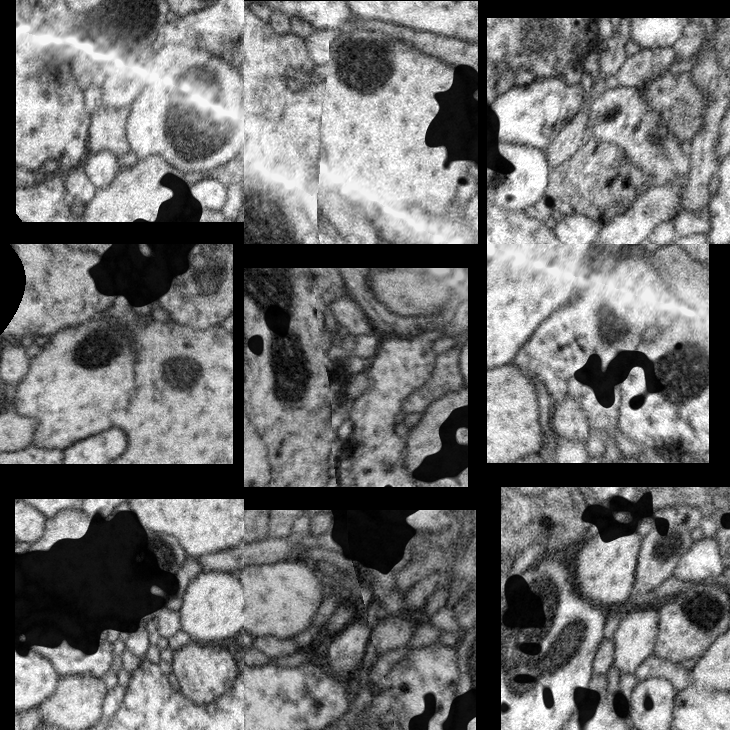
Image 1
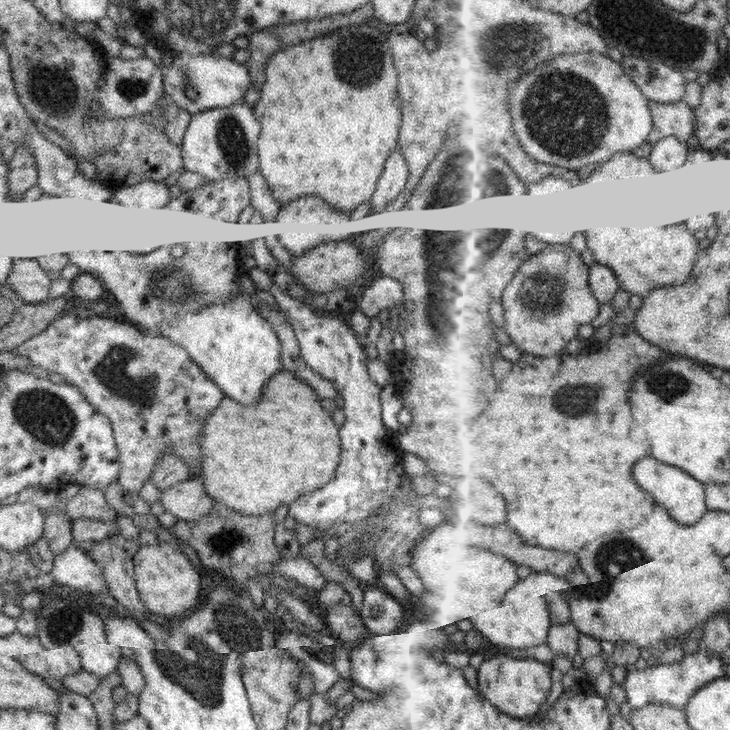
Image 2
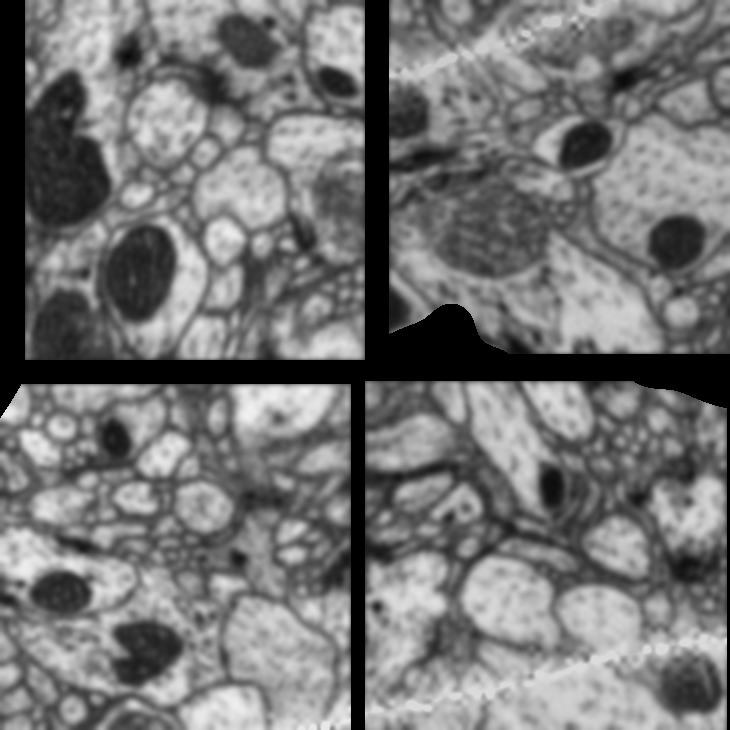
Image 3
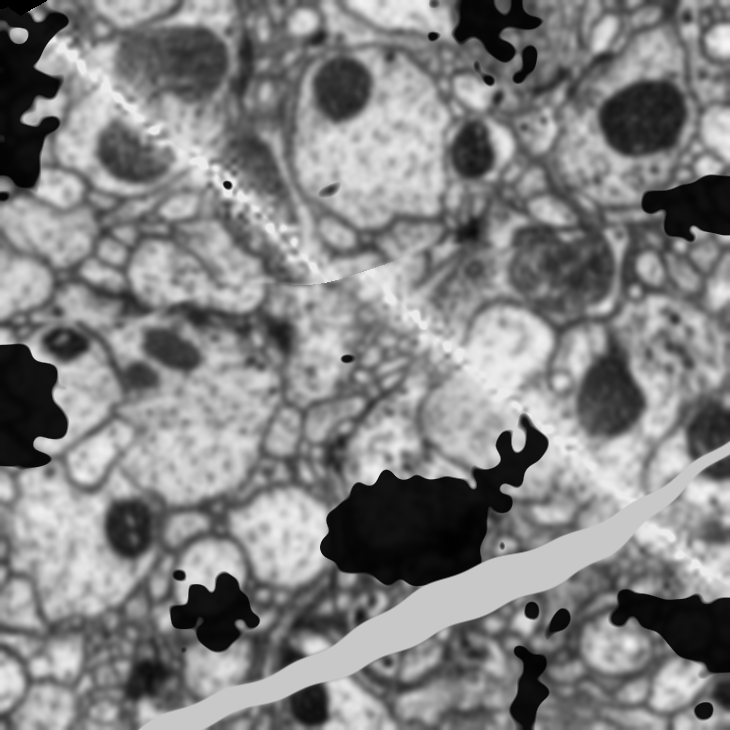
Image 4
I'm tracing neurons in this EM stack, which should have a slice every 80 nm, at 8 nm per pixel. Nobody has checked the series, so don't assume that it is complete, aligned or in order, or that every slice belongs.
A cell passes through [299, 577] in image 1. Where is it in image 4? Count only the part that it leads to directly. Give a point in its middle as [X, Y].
[288, 540]

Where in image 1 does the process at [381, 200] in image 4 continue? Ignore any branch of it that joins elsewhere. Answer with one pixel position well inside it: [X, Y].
[395, 123]

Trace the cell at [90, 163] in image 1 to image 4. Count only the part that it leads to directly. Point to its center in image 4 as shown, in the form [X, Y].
[62, 188]

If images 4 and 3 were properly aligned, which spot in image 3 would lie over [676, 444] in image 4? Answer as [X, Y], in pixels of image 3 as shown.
[101, 598]

